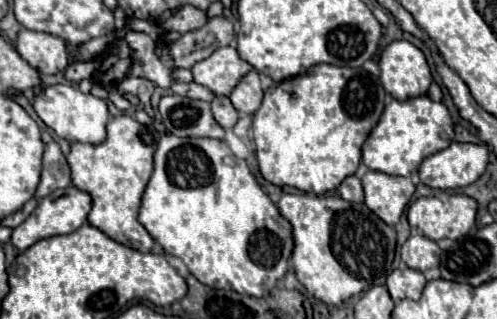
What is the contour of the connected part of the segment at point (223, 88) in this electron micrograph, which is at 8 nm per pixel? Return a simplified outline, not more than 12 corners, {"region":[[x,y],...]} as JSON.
{"region":[[217,48],[197,62],[193,80],[229,96],[253,66],[235,48]]}

